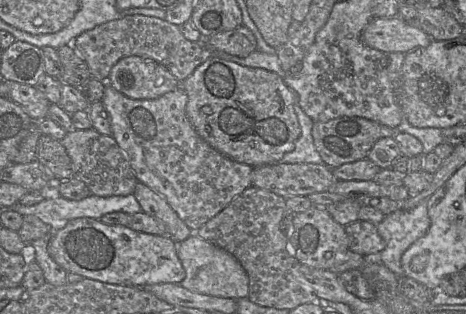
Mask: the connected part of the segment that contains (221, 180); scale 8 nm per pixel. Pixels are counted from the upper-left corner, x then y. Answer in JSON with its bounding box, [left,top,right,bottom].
[102,82,253,231]

